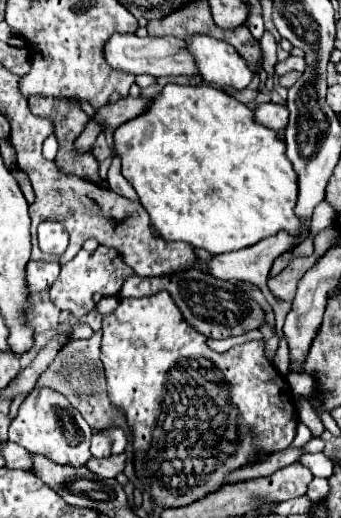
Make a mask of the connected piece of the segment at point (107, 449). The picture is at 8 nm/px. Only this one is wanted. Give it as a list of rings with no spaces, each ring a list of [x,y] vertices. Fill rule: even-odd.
[[[99,433],[93,435],[93,443],[91,443],[91,455],[93,457],[109,457],[111,455],[111,439],[101,437]]]

